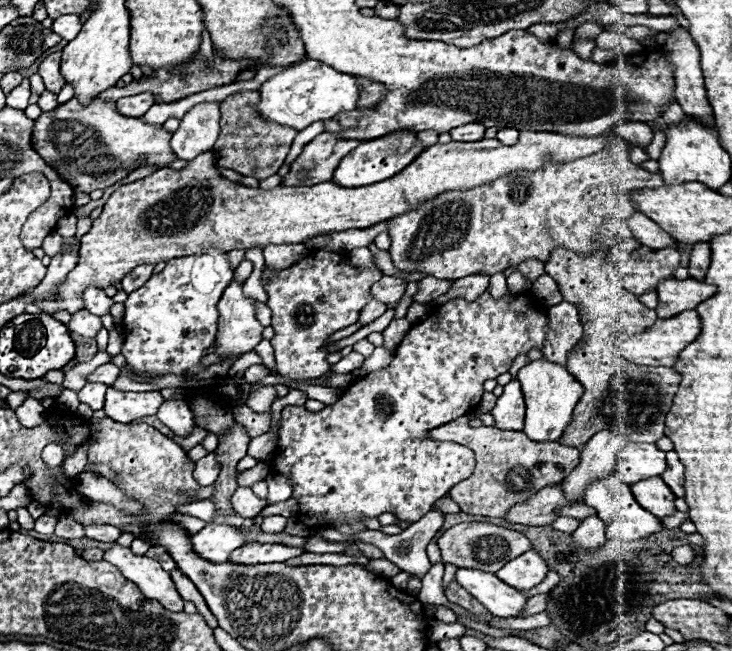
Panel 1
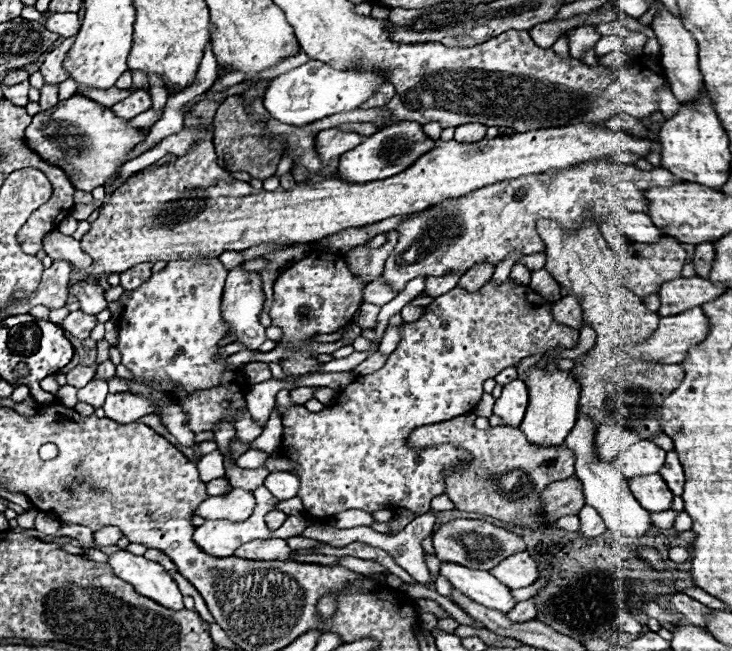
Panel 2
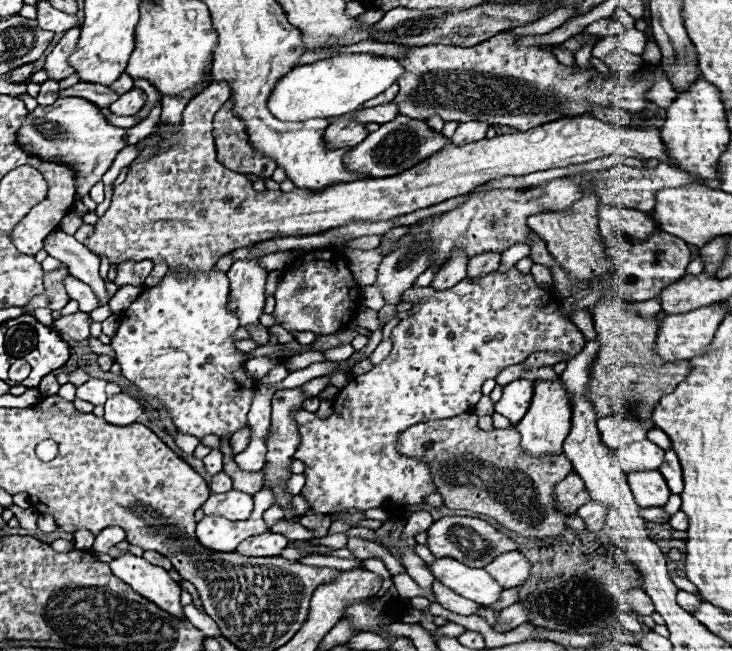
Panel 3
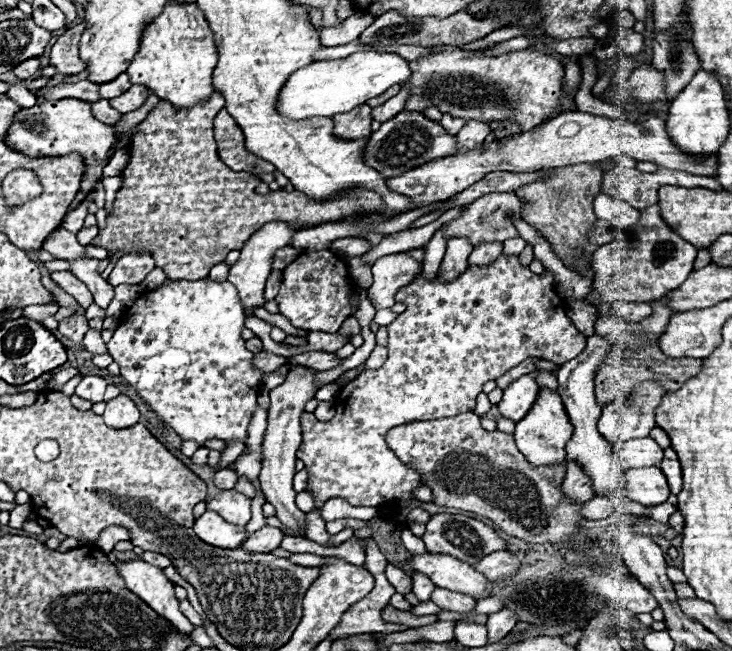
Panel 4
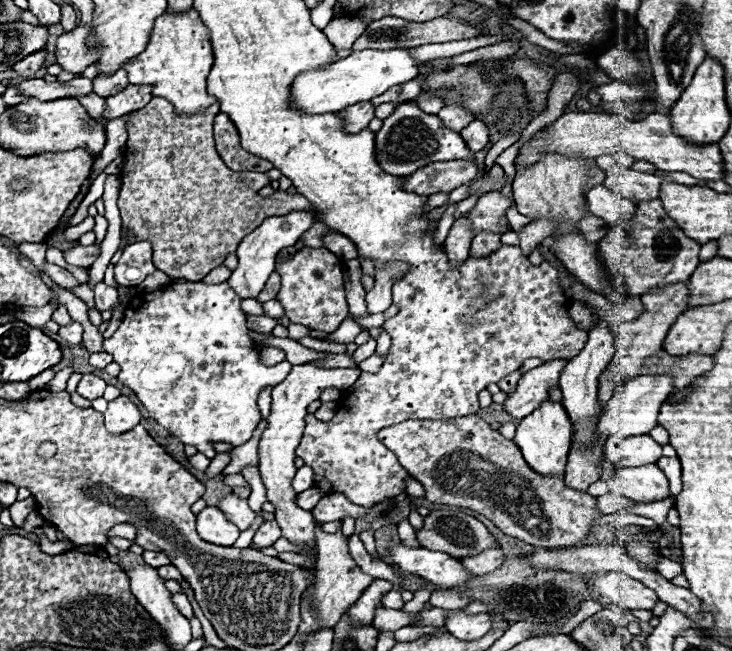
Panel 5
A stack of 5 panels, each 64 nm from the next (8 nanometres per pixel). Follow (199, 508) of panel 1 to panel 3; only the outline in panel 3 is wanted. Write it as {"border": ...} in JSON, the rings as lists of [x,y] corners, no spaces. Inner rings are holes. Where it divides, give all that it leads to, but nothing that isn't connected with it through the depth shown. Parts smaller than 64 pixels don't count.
{"border":[[[228,490],[224,494],[210,494],[202,510],[208,516],[224,516],[232,522],[248,520],[252,512],[252,496],[238,490]]]}

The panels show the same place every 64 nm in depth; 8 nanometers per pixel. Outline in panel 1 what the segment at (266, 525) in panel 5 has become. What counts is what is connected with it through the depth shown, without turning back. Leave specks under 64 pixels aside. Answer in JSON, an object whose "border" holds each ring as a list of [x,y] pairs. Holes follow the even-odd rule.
{"border":[[[244,544],[230,554],[230,560],[236,564],[272,564],[286,562],[302,552],[302,548],[290,548],[284,544]]]}

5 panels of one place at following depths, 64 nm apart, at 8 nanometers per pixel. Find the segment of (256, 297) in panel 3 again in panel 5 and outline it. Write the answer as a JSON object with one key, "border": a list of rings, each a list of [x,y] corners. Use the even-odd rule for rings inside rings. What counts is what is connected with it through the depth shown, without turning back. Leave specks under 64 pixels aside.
{"border":[[[288,212],[286,216],[270,216],[266,218],[252,234],[248,234],[240,246],[238,246],[238,268],[232,272],[232,276],[228,278],[230,288],[234,288],[234,292],[238,292],[240,298],[256,298],[258,292],[264,288],[266,280],[270,278],[270,272],[274,272],[274,258],[276,254],[286,248],[286,246],[294,246],[298,242],[298,238],[310,230],[310,226],[314,224],[314,216],[310,216],[310,212]]]}

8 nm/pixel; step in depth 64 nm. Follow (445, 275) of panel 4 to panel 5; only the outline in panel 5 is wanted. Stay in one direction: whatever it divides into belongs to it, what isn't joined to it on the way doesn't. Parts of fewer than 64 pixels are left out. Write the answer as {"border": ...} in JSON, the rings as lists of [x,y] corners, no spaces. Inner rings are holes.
{"border":[[[464,214],[464,216],[460,216],[460,218],[454,222],[454,226],[450,228],[450,234],[448,234],[446,242],[444,242],[448,260],[450,260],[452,266],[458,266],[458,264],[462,264],[462,262],[468,258],[472,238],[474,238],[474,234],[472,234],[472,224],[470,224],[468,214]]]}

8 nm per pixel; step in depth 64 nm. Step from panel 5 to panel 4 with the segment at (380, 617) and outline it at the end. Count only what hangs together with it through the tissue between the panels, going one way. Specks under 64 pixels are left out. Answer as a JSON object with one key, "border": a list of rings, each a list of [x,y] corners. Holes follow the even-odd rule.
{"border":[[[386,606],[382,610],[382,620],[386,624],[402,624],[402,626],[416,628],[416,626],[426,626],[426,624],[436,622],[436,616],[410,616],[410,612],[400,612],[392,606]]]}

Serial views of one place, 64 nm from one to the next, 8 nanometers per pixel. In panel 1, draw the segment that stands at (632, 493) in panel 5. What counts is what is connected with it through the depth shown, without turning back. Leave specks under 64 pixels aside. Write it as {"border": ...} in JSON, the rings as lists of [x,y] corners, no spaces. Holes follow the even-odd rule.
{"border":[[[660,476],[640,480],[638,484],[632,484],[630,488],[632,488],[638,504],[642,504],[642,508],[652,512],[654,516],[664,518],[664,516],[670,516],[676,512],[676,508],[674,508],[676,496],[670,492],[670,488],[666,488],[666,484]]]}

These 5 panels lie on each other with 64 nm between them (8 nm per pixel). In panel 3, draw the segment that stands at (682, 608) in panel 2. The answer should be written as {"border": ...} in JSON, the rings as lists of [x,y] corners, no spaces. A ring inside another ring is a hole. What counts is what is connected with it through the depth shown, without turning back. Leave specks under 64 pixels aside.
{"border":[[[678,590],[676,600],[688,612],[692,612],[701,602],[700,597],[690,594],[690,592],[684,592],[684,590]]]}

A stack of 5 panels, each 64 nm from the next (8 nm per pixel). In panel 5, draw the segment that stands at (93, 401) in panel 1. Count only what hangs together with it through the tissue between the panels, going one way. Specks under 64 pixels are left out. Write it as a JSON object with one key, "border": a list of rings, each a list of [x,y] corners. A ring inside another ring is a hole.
{"border":[[[84,374],[82,380],[80,380],[80,384],[78,384],[78,390],[76,392],[80,396],[88,398],[88,400],[94,400],[94,398],[100,398],[104,394],[104,388],[106,386],[108,384],[102,378],[98,378],[96,374]]]}

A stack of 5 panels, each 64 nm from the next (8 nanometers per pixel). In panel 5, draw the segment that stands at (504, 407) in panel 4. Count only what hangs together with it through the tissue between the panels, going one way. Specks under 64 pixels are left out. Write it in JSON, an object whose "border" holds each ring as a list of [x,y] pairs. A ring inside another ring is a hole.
{"border":[[[550,360],[526,372],[518,382],[516,392],[508,396],[504,404],[506,410],[520,420],[534,412],[548,398],[548,390],[552,386],[558,388],[558,376],[562,374],[562,368],[566,368],[566,360]]]}

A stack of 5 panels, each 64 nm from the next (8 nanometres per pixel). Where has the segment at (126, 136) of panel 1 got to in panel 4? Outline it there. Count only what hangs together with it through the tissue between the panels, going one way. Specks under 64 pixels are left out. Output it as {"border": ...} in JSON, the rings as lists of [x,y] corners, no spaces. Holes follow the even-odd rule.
{"border":[[[62,98],[54,102],[42,102],[32,108],[22,108],[14,114],[14,122],[10,124],[4,142],[22,152],[24,156],[64,156],[70,152],[80,152],[86,162],[86,172],[80,184],[80,192],[76,202],[82,202],[84,196],[94,188],[94,184],[102,178],[102,168],[110,160],[110,148],[114,146],[114,128],[96,120],[90,112],[88,102],[78,98]]]}

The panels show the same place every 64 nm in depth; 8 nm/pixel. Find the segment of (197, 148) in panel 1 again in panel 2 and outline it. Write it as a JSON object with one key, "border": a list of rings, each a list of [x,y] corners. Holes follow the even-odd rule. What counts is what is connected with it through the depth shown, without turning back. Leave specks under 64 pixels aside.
{"border":[[[186,116],[186,118],[184,118],[184,130],[182,130],[180,134],[168,136],[168,138],[162,140],[158,146],[150,148],[148,152],[140,154],[140,156],[134,158],[134,160],[128,160],[126,164],[122,164],[122,168],[120,168],[120,178],[126,180],[126,178],[128,178],[130,174],[134,174],[136,170],[144,170],[146,166],[158,162],[158,160],[164,158],[166,154],[182,156],[186,150],[190,150],[190,144],[196,142],[198,134],[194,134],[194,132],[196,132],[196,126],[198,126],[198,124],[200,124],[200,122],[198,122],[196,118]]]}

